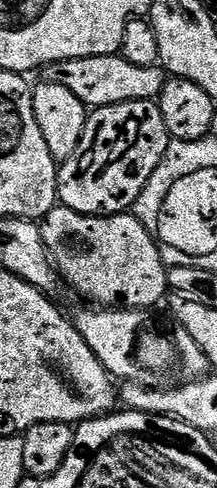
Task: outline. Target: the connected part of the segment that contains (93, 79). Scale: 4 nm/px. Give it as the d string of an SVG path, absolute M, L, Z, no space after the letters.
M119 55L56 61L43 70L44 83L67 87L67 91L79 95L79 99L87 107L118 105L128 101L152 101L160 98L161 88L165 86L166 80L166 74L157 65L135 67L135 63L127 63L127 59Z

